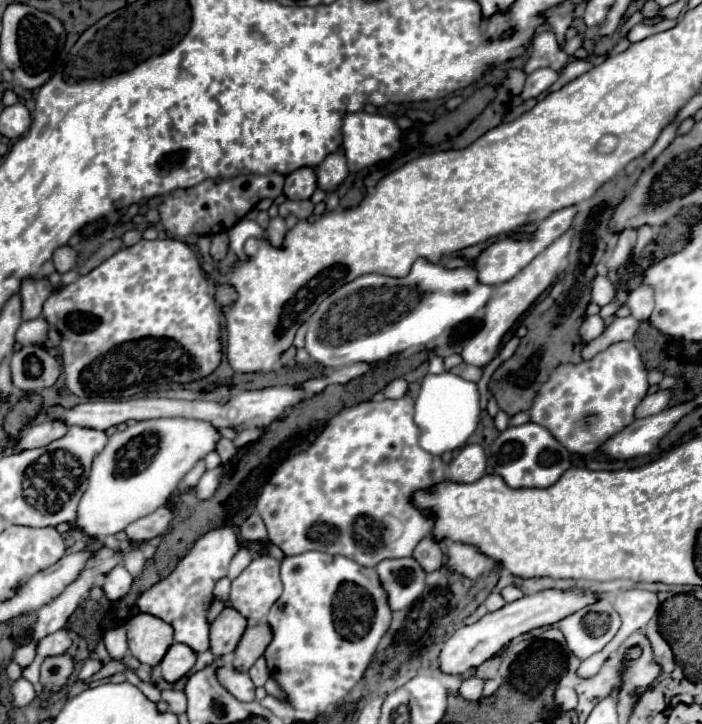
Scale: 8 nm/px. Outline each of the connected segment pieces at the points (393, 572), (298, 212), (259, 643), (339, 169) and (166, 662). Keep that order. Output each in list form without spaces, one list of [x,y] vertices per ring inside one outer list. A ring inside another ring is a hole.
[[[413,558],[383,560],[375,568],[393,612],[411,606],[421,596],[425,588],[425,572]]]
[[[285,200],[279,206],[279,216],[287,216],[287,214],[295,214],[297,218],[309,218],[313,214],[313,202],[311,200]]]
[[[265,620],[249,626],[233,652],[233,666],[241,672],[247,672],[255,660],[263,656],[267,644],[271,644],[271,626]]]
[[[333,152],[315,170],[317,170],[319,188],[323,188],[325,192],[333,192],[343,182],[343,178],[347,176],[345,156],[341,152]]]
[[[173,644],[165,658],[161,660],[161,672],[163,672],[163,678],[167,682],[177,682],[179,678],[183,678],[197,662],[197,652],[187,648],[187,644]]]

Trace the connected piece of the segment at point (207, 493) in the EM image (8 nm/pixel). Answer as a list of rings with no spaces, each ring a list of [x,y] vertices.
[[[219,464],[213,470],[207,470],[197,484],[197,498],[199,500],[209,500],[215,494],[215,490],[219,488],[221,478],[223,478],[223,464]]]

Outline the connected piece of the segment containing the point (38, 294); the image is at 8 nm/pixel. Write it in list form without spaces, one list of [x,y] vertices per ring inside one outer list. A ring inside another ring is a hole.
[[[47,276],[25,278],[21,282],[21,300],[23,300],[23,320],[35,320],[41,316],[43,302],[51,294],[53,286]]]

